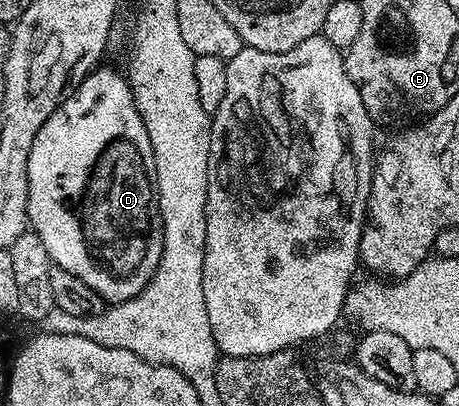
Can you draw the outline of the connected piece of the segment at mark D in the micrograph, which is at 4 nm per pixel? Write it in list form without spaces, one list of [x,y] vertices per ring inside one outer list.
[[[98,67],[90,72],[80,83],[80,87],[76,87],[76,91],[72,91],[72,95],[68,95],[64,103],[60,103],[60,107],[52,111],[52,115],[48,115],[48,123],[40,127],[40,132],[32,143],[32,151],[28,153],[28,225],[33,233],[40,235],[44,249],[57,268],[76,275],[80,283],[88,283],[88,287],[92,287],[92,291],[96,291],[107,302],[117,303],[140,295],[140,291],[144,291],[144,287],[152,279],[162,254],[162,216],[158,206],[158,186],[154,183],[152,139],[148,139],[148,127],[134,102],[134,91],[123,74],[121,77],[114,69],[102,68]]]

